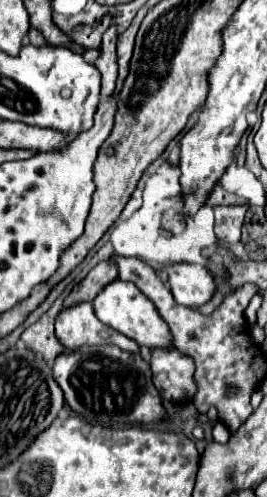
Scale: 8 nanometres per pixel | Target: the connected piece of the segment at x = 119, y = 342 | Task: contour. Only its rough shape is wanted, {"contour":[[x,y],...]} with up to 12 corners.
{"contour":[[90,302],[62,310],[56,338],[66,352],[114,344],[138,344],[94,316]]}

